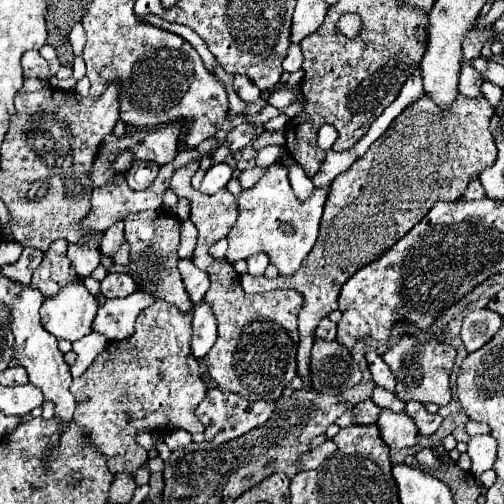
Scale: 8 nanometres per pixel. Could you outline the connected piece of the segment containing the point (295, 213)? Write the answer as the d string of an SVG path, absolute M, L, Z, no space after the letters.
M273 163L251 189L241 189L241 193L235 197L237 221L227 233L227 261L233 263L263 251L279 269L279 275L293 275L317 241L325 199L327 189L315 189L315 193L307 201L299 201L289 185L287 167L281 163Z

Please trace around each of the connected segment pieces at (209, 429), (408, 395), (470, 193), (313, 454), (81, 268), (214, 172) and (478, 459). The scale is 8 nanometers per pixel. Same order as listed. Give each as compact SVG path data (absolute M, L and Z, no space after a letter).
M211 389L211 391L207 391L205 399L199 403L197 415L199 415L199 421L205 427L205 441L223 443L223 441L231 441L231 439L263 425L269 419L273 409L275 409L275 405L267 403L267 401L247 401L247 399L243 399L235 393L225 393L221 389Z
M399 335L397 343L383 353L383 361L389 365L397 379L395 395L403 401L419 401L419 403L437 403L447 405L451 401L449 375L455 363L457 349L453 345L445 345L435 337L419 339L411 335Z
M475 177L471 183L469 183L469 187L465 189L465 193L463 193L463 197L461 199L483 199L485 197L485 191L483 191L483 185L481 185L481 181Z
M327 439L321 447L309 449L307 455L303 455L303 459L299 459L299 467L301 471L309 471L309 469L317 469L327 457L331 457L331 453L335 453L335 443L331 439Z
M69 245L67 259L71 259L71 265L75 267L79 279L85 279L99 265L99 251L97 249L79 247L79 245Z
M226 163L213 165L213 167L205 173L199 191L207 193L207 195L213 195L215 191L219 191L219 189L223 189L223 187L226 186L227 181L232 178L232 173L233 169Z
M473 435L469 439L469 449L467 449L473 467L471 473L479 477L483 471L493 467L495 455L497 455L497 441L491 435Z

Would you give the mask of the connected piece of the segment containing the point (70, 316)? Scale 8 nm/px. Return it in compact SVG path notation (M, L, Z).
M81 281L69 283L59 295L49 297L41 305L41 325L57 339L77 341L91 333L99 303Z

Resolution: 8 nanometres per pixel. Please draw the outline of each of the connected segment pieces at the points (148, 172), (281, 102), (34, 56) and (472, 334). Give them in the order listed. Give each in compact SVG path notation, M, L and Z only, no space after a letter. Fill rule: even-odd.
M139 161L137 165L133 165L133 167L127 171L127 175L125 175L127 185L129 185L131 189L145 189L147 185L153 183L153 179L155 179L155 175L159 173L159 169L161 169L161 167L159 167L157 163Z
M277 89L277 91L273 91L273 93L269 95L269 99L267 99L267 103L273 105L273 107L277 107L279 111L283 111L285 107L289 107L289 105L295 103L295 101L297 101L297 97L295 97L295 93L293 93L291 89Z
M27 51L23 53L23 73L27 79L49 79L49 65L47 61L39 55L39 51Z
M473 309L465 315L463 319L463 327L461 327L461 339L465 349L477 351L479 347L483 347L493 335L495 331L501 327L501 317L491 311L491 309Z

